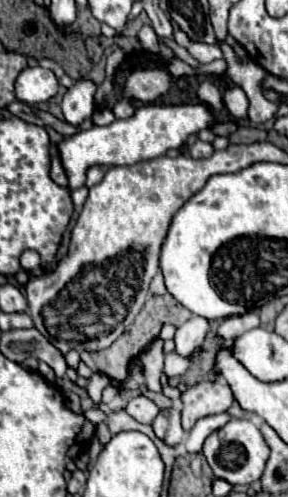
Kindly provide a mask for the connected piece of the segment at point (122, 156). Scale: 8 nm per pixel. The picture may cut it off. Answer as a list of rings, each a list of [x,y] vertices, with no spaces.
[[[184,104],[184,106],[142,106],[136,110],[132,118],[116,120],[108,126],[92,126],[90,130],[78,130],[74,136],[64,136],[58,142],[58,154],[64,166],[64,172],[68,176],[70,188],[80,188],[86,182],[86,172],[92,166],[104,164],[104,166],[124,166],[124,164],[136,164],[140,160],[152,160],[162,154],[166,154],[170,148],[180,148],[190,134],[200,132],[202,128],[208,128],[212,124],[212,112],[204,104]]]

